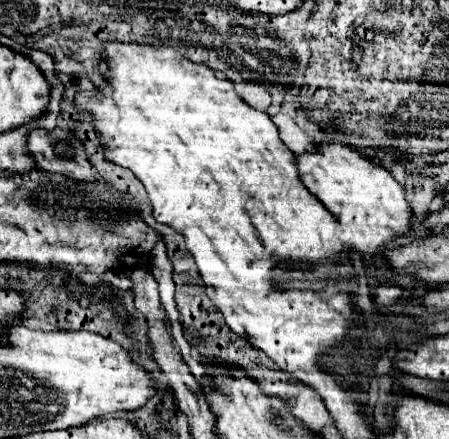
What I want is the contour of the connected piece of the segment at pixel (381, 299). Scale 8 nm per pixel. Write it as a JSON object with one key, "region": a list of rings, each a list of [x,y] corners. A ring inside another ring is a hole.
{"region":[[[381,284],[377,290],[375,290],[375,302],[379,306],[393,306],[399,296],[401,296],[401,288],[399,286],[393,286],[393,284]]]}

